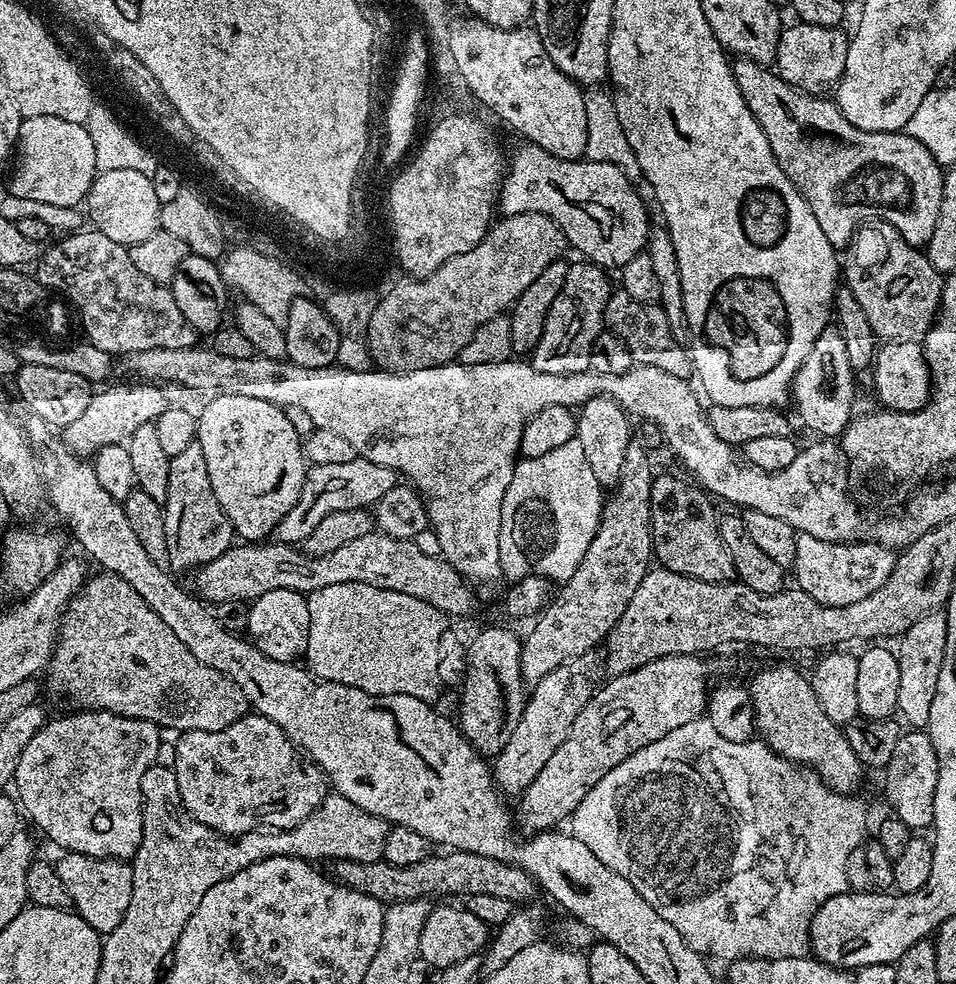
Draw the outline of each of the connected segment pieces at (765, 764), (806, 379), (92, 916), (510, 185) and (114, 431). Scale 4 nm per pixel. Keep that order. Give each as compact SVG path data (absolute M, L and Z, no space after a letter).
M706 718L686 722L686 726L678 726L678 730L670 730L666 738L658 738L658 742L652 742L642 750L638 750L606 778L598 782L582 798L575 812L570 817L570 831L614 874L622 874L682 938L705 958L717 956L723 962L741 960L743 956L757 956L763 960L778 960L782 958L794 958L803 956L809 951L810 941L808 931L812 925L814 914L830 898L849 891L848 879L846 878L846 862L854 850L865 843L864 831L868 828L868 816L864 813L864 804L859 800L859 795L845 794L834 787L829 786L815 771L805 770L800 767L792 772L795 764L773 752L767 743L763 748L747 748L745 744L738 742L726 742L718 730Z
M829 326L822 330L822 334L815 340L812 344L812 349L810 350L810 354L806 356L806 362L802 364L800 369L798 370L798 374L796 375L796 379L792 381L792 391L790 393L791 399L796 400L796 412L800 415L800 420L805 424L806 427L809 428L812 432L817 432L817 437L820 438L836 438L843 433L844 429L848 427L849 424L852 423L854 419L854 411L852 412L852 407L856 404L856 380L854 377L854 370L850 366L850 354L846 354L846 338L842 338L842 334L840 333L839 327Z
M64 852L54 867L62 886L66 886L71 907L76 915L82 917L94 931L107 934L113 932L126 918L126 909L130 907L130 894L134 894L134 874L128 860L111 860L87 856L77 852Z
M524 142L521 143L521 145L521 148L518 149L513 156L511 153L510 159L506 164L504 183L500 186L498 208L504 216L513 216L514 214L522 214L523 212L541 212L542 214L552 217L552 219L556 221L556 225L560 227L560 232L564 235L565 241L567 241L571 247L573 244L573 246L584 255L581 257L583 257L585 261L597 264L598 267L605 270L619 270L624 268L626 262L630 262L632 258L641 255L641 253L645 251L650 233L650 225L648 226L648 208L644 205L643 198L636 193L637 185L622 171L622 169L618 166L614 166L610 162L594 162L587 158L581 158L579 160L563 160L554 154L550 154L546 150L542 150L537 144Z
M135 382L136 384L116 384L95 393L86 406L85 412L75 422L70 422L62 430L63 447L73 454L88 458L101 452L111 444L124 444L138 426L146 426L157 420L170 407L170 400L163 387L156 382Z

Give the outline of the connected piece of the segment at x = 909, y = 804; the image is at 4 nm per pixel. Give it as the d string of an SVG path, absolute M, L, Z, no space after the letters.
M908 730L901 735L898 747L894 749L894 758L890 758L887 768L883 769L884 792L888 795L891 815L906 822L913 830L932 828L934 818L934 790L938 790L938 758L934 742L927 731Z

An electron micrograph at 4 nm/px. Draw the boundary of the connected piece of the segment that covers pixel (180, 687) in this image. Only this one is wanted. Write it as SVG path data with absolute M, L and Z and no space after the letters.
M111 574L99 575L93 580L91 577L85 583L84 587L72 597L71 602L62 613L62 623L58 629L56 647L52 649L52 659L46 668L48 684L58 695L65 696L70 703L76 704L72 706L80 710L113 712L119 716L129 716L135 720L148 720L164 730L176 728L177 733L193 732L194 730L226 730L226 726L230 726L241 720L243 716L249 715L250 705L244 696L244 691L229 676L218 674L218 670L206 666L206 662L198 662L198 658L194 658L194 654L190 654L190 650L186 650L186 646L182 646L182 642L178 642L178 634L174 634L174 630L170 630L170 626L166 626L166 622L162 622L162 618L158 618L158 614L154 614L154 610L150 610L150 606L146 606L145 599L138 594L138 590L134 590L134 586L130 586L130 582Z

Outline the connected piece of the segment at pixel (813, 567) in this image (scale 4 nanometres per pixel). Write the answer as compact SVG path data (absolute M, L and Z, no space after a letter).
M802 532L796 537L794 584L823 604L839 608L850 606L854 602L862 602L862 598L870 598L874 590L883 586L886 578L890 578L890 570L894 570L896 558L897 553L893 549L884 548L878 542L835 544L822 542L822 538Z

